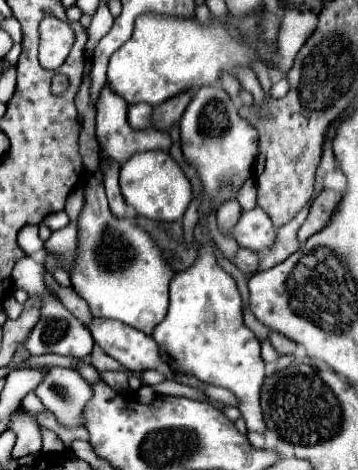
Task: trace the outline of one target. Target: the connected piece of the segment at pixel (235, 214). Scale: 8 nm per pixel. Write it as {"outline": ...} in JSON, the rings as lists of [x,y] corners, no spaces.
{"outline":[[[230,199],[230,201],[222,203],[222,207],[218,207],[216,215],[218,215],[218,229],[226,235],[238,223],[238,219],[242,215],[242,207],[236,199]]]}

